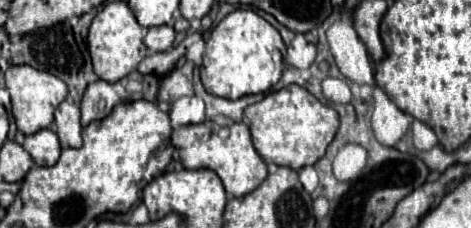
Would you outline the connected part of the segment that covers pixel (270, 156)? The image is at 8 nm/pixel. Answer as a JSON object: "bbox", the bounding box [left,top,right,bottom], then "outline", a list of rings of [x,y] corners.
{"bbox":[244,84,340,170],"outline":[[[290,84],[282,90],[268,92],[260,102],[250,104],[244,110],[244,118],[248,120],[252,142],[258,154],[268,164],[288,166],[292,170],[316,164],[324,156],[328,144],[332,142],[340,126],[336,110],[316,100],[306,88],[298,84]]]}

